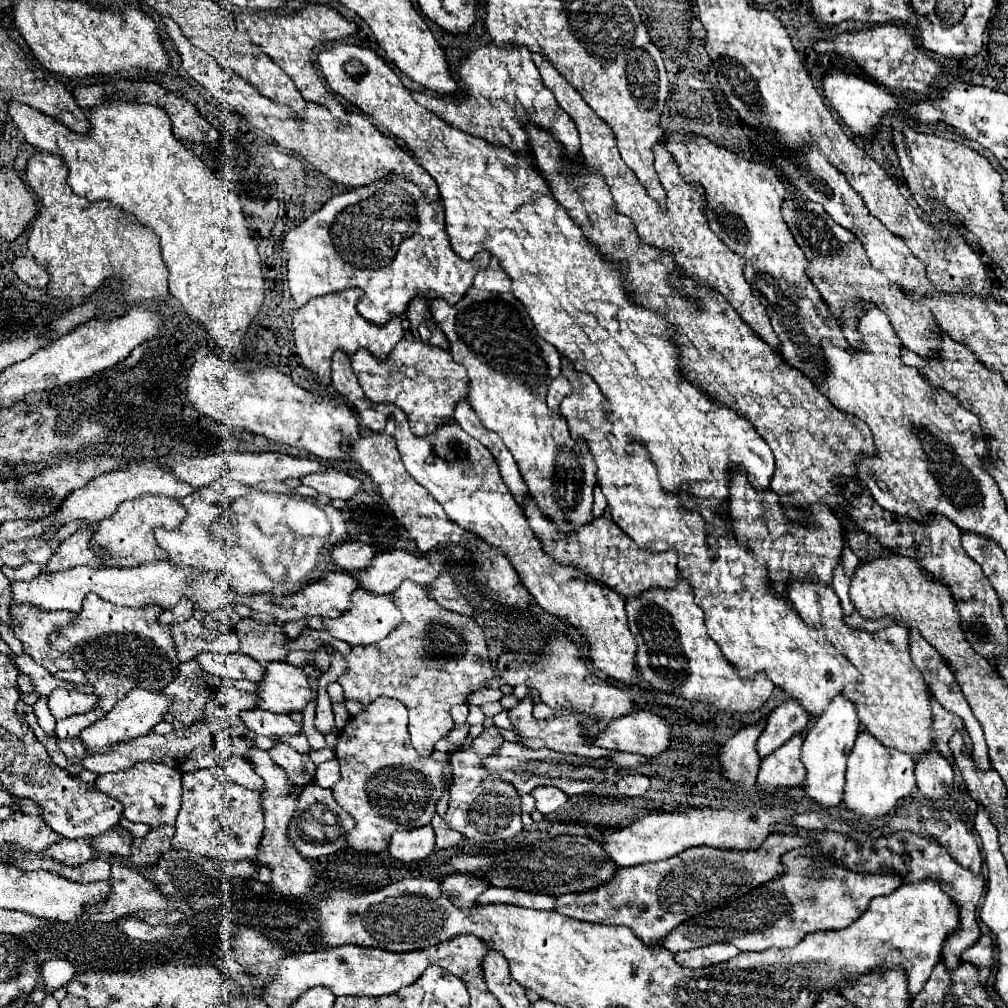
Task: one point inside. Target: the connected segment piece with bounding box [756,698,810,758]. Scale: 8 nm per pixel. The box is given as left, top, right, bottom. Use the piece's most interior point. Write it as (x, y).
(787, 720)

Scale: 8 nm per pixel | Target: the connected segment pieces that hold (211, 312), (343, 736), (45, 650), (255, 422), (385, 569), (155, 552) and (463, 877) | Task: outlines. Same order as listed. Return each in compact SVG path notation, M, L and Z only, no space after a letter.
M10 102L8 114L24 134L26 142L64 160L68 168L68 184L74 194L90 202L108 200L110 204L120 206L122 212L134 216L138 224L150 228L160 238L162 256L170 270L170 296L174 296L182 310L206 330L210 336L208 348L216 348L222 356L232 354L234 358L244 360L242 354L246 352L242 348L242 338L264 302L264 274L260 256L246 226L234 186L216 178L198 156L174 138L166 112L162 108L136 102L102 104L90 112L90 136L78 136L64 124L54 122L50 116L44 116L42 112L18 102Z
M380 696L378 700L364 706L360 714L350 716L348 724L340 730L338 744L336 744L336 758L340 762L342 774L340 780L332 786L332 792L338 804L342 804L342 808L346 808L346 812L350 812L350 816L356 822L346 840L350 848L354 848L356 852L378 854L388 850L390 836L394 832L430 824L436 810L436 800L446 790L446 778L442 770L448 762L448 756L442 752L436 752L434 756L428 758L418 756L418 752L410 744L408 710L400 700L390 700L386 696Z
M18 604L18 608L10 608L10 618L16 622L16 626L12 626L14 636L22 642L24 652L30 654L34 662L44 666L50 674L74 668L72 658L48 646L48 636L56 628L70 624L76 618L74 612L42 612L40 608L26 608L26 604Z
M200 348L194 354L194 358L196 358L196 362L190 370L186 396L202 416L214 418L214 420L228 424L228 426L240 426L252 434L266 436L266 438L280 442L280 444L308 450L312 454L316 454L318 458L326 458L326 460L344 460L344 452L340 450L342 438L346 438L346 436L358 438L360 436L358 418L356 418L354 410L344 400L330 398L330 396L316 396L316 394L296 386L292 382L292 378L282 374L276 366L256 366L254 372L242 372L234 364L220 360L208 348Z
M392 550L392 552L382 552L382 554L376 554L372 564L366 566L364 570L340 570L334 566L334 572L346 572L348 576L354 576L354 580L358 580L358 588L362 590L368 590L368 592L374 592L374 594L390 594L394 592L402 580L412 580L416 584L422 584L422 586L428 586L432 580L436 580L438 572L444 568L446 564L446 554L444 552L434 552L432 558L418 558L410 552L404 552L404 550Z
M142 496L136 500L126 500L118 506L118 510L106 520L98 522L96 532L90 538L90 548L100 552L106 566L140 566L152 560L168 560L166 552L156 544L154 526L178 526L178 522L186 516L184 506L166 496Z
M466 872L448 876L448 878L444 878L444 882L442 882L442 888L444 888L444 890L454 890L454 892L456 892L454 904L456 904L456 906L462 906L462 908L472 906L472 904L478 900L478 896L480 896L488 886L490 886L490 884L482 884L482 880L478 880L478 876L470 876L470 874L466 874Z

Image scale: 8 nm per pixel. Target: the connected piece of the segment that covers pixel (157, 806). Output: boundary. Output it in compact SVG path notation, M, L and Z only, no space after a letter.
M140 762L134 768L128 768L124 772L114 774L102 774L96 780L96 788L110 798L118 800L124 806L124 816L130 822L144 822L152 828L158 828L162 824L174 824L178 810L180 810L180 778L182 774L166 764L158 762Z

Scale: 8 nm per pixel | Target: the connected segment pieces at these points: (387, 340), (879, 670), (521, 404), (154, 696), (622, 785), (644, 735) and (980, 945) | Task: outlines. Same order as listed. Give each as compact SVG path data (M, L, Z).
M350 288L350 290L340 290L326 294L322 298L310 300L306 306L302 306L296 316L294 316L294 344L296 352L302 360L302 364L318 376L318 382L328 386L330 384L330 360L336 350L342 350L346 356L352 356L360 348L370 350L376 358L386 360L386 356L392 352L392 348L402 340L404 330L402 330L402 318L392 318L384 326L370 324L356 312L356 300L362 296L360 288Z
M792 582L788 586L788 598L796 612L806 622L816 622L812 618L818 616L818 628L826 634L826 640L842 652L862 674L862 682L856 688L846 690L848 700L854 700L860 724L870 732L878 742L890 746L894 750L906 752L920 758L920 754L930 752L934 748L932 736L932 708L930 708L930 686L926 684L922 672L914 666L910 658L910 642L908 642L908 628L904 626L890 626L880 632L860 632L848 628L842 618L842 608L838 596L830 586L822 586L818 582Z
M470 288L468 294L454 306L446 304L444 300L434 300L430 304L430 312L442 332L450 342L450 354L454 362L462 364L470 378L470 396L468 404L480 418L480 422L496 432L506 448L512 452L518 470L528 484L530 496L536 500L542 514L546 514L554 524L556 530L564 534L572 534L582 524L590 524L592 520L592 492L598 482L594 460L586 448L586 444L576 442L570 438L570 430L566 418L546 406L546 390L548 384L560 374L560 354L558 350L538 338L538 332L532 326L530 316L522 304L514 298L512 292L508 294L492 294Z
M134 690L130 696L118 700L118 704L100 720L96 720L92 726L84 728L80 734L80 740L88 752L110 752L112 746L128 742L132 738L148 734L168 712L170 700L162 692L146 692L146 690Z
M642 774L624 776L622 780L616 782L616 788L626 798L642 798L650 789L650 780L647 776L642 776Z
M638 710L608 722L590 744L618 752L656 756L668 748L670 732L672 726L664 718L658 718L654 712Z
M980 936L978 942L964 952L966 960L972 962L974 966L980 968L981 979L986 979L991 975L990 966L992 966L992 958L994 958L994 946L992 946L992 938L990 936Z

